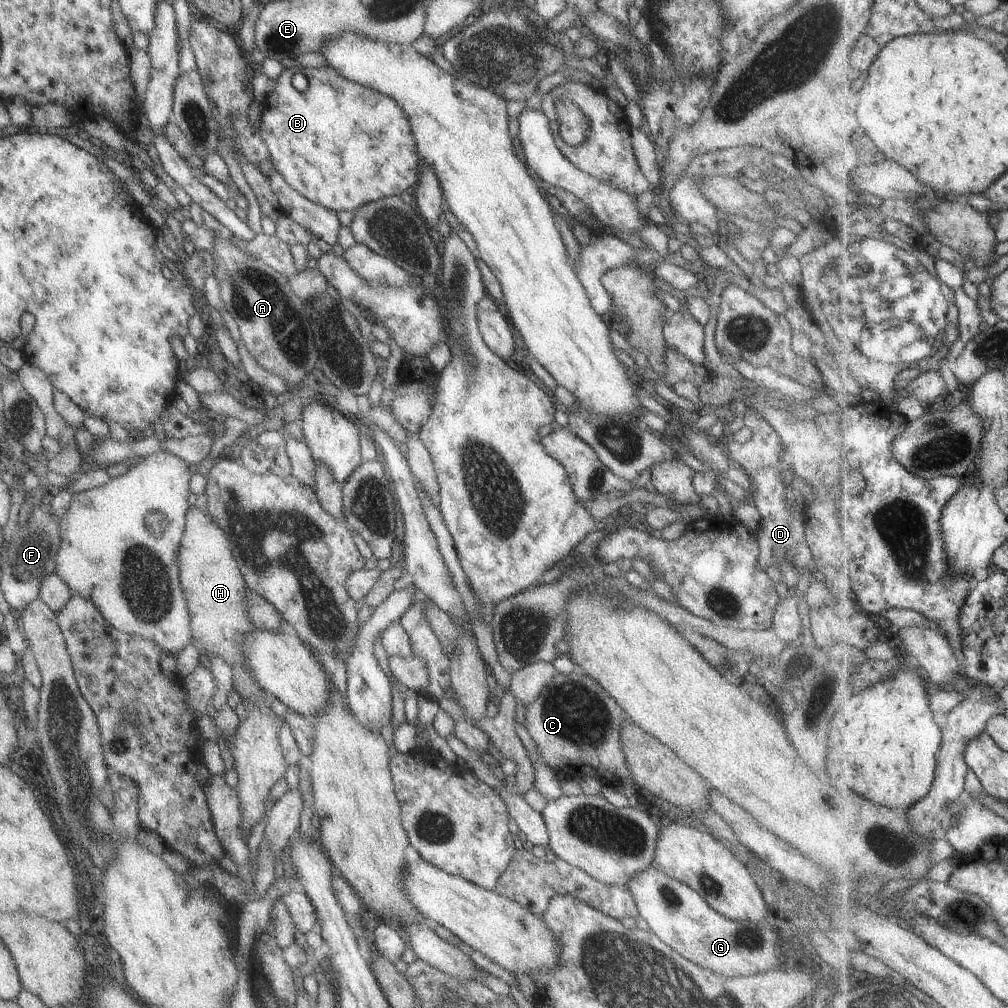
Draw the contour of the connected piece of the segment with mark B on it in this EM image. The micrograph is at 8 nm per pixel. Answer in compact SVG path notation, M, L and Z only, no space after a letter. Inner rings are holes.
M301 65L283 68L274 81L273 90L262 104L258 129L273 168L295 192L323 208L354 213L365 203L386 196L399 196L402 190L416 184L418 156L415 154L407 116L394 100L369 88L357 86L353 81L349 82L329 66L318 69ZM296 72L301 72L307 80L307 88L302 92L293 89L290 83L291 76Z

